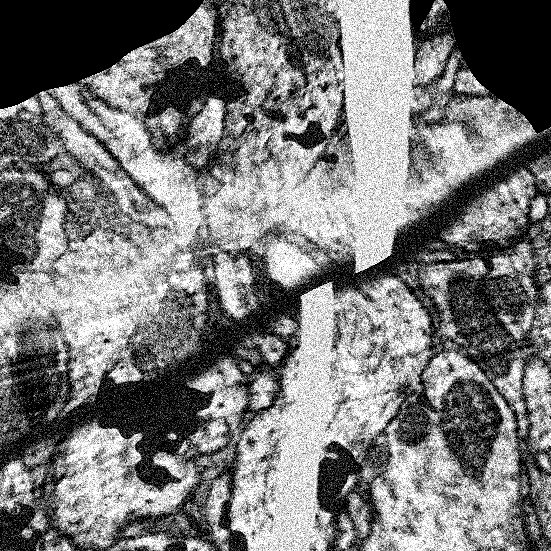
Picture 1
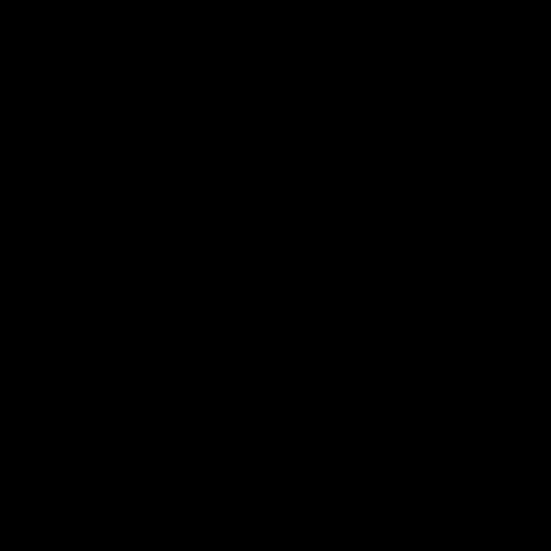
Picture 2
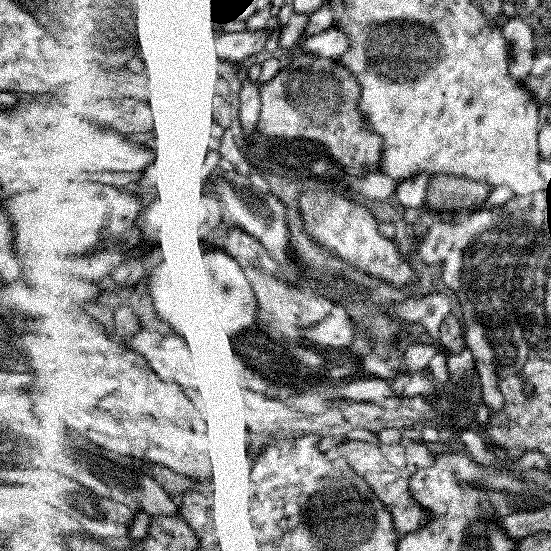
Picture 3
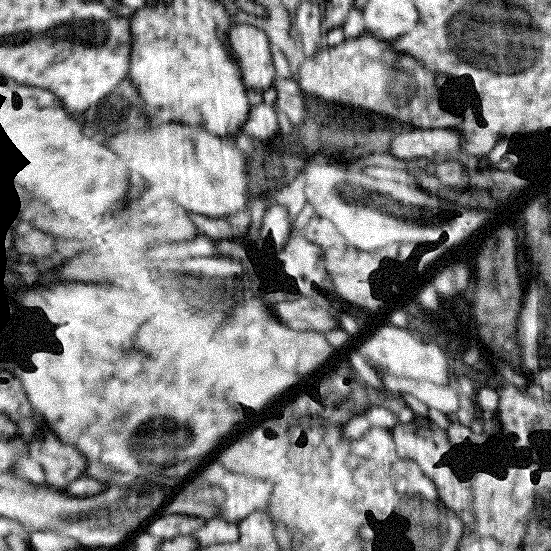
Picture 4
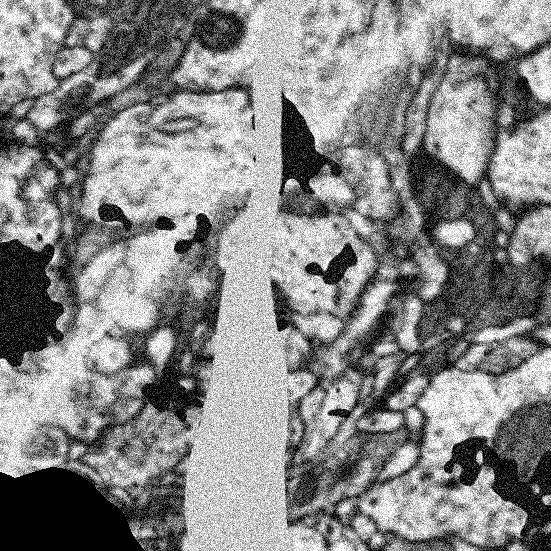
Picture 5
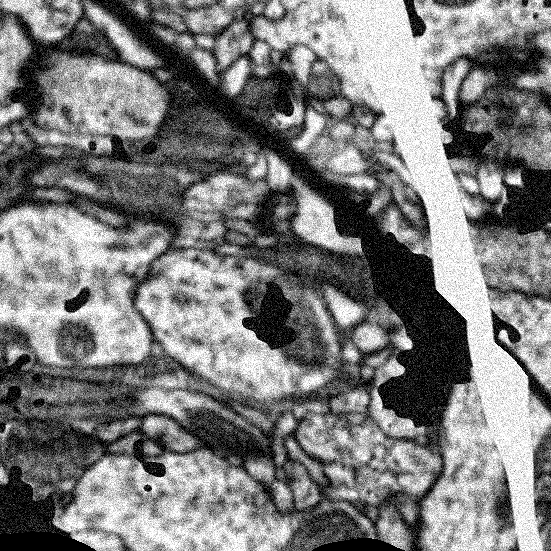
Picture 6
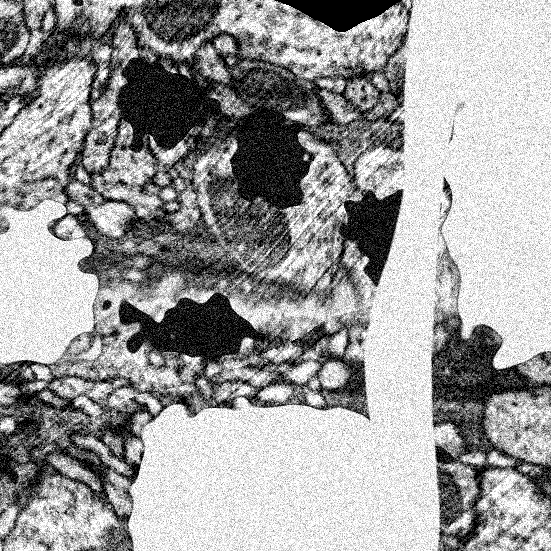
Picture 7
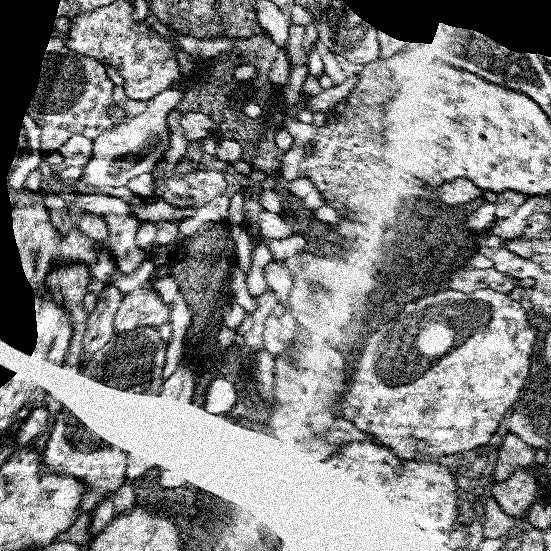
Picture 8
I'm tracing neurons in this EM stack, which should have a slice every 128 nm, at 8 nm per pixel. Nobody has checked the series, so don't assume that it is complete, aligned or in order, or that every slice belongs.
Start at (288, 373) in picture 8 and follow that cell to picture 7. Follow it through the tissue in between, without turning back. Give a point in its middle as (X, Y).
(313, 351)

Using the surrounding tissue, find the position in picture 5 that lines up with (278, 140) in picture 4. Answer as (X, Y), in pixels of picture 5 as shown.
(471, 250)

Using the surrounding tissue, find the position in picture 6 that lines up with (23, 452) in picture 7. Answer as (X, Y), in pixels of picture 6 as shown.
(512, 71)

